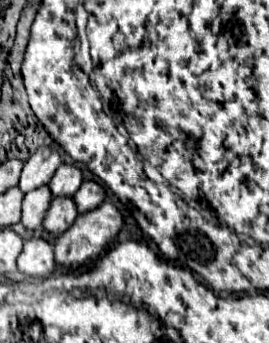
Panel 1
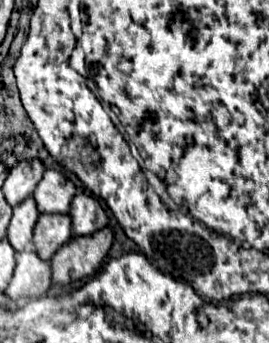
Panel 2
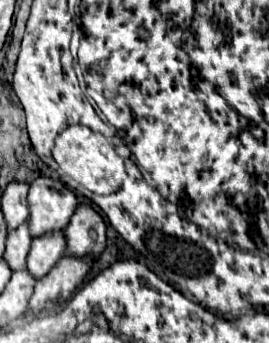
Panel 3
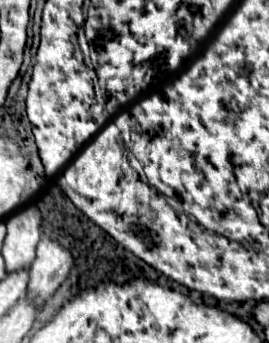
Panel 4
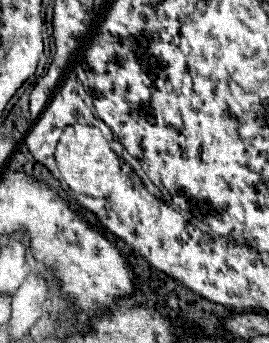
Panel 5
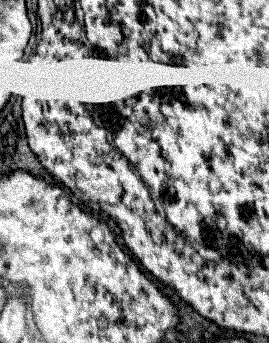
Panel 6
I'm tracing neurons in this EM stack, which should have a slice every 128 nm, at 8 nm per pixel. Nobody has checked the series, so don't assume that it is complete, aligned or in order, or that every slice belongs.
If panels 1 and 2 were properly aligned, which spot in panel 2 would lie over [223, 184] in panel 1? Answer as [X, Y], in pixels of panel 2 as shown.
[220, 187]

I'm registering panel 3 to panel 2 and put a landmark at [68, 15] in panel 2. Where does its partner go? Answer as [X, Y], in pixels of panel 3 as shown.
[66, 15]

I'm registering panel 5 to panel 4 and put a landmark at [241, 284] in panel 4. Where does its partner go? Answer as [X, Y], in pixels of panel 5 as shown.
[240, 289]

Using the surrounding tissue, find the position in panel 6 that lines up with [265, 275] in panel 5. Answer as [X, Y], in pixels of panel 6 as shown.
[268, 296]

